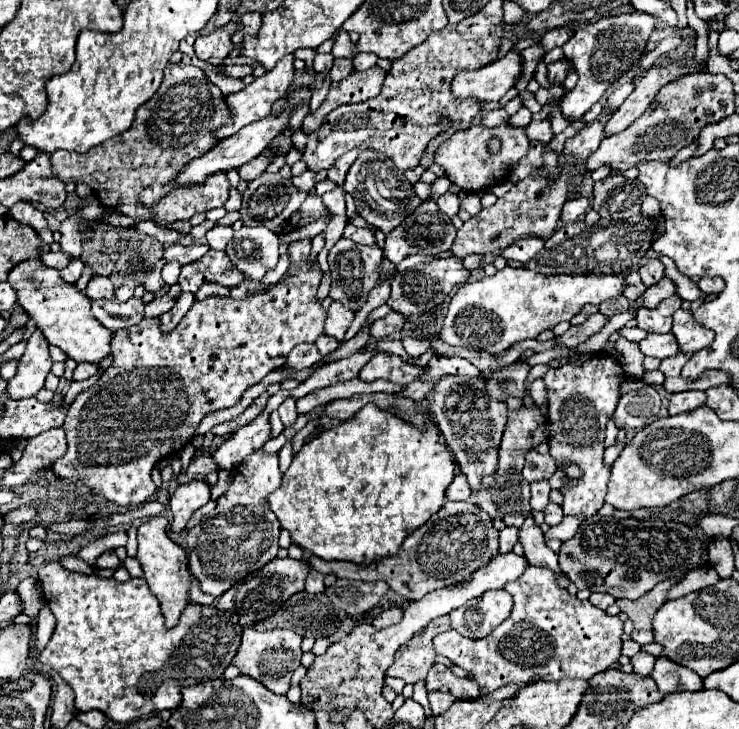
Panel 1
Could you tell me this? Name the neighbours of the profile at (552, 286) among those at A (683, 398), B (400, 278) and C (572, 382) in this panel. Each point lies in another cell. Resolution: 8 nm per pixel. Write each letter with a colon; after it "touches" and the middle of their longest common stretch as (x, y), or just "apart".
A: apart
B: touches (456, 292)
C: apart

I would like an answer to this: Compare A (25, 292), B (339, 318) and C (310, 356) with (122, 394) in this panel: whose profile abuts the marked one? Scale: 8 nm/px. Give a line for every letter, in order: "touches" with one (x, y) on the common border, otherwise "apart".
A: touches (110, 343)
B: touches (324, 321)
C: touches (296, 346)

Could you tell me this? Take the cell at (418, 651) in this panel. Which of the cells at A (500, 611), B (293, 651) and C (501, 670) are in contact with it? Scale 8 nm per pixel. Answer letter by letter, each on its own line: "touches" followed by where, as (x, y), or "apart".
A: touches (450, 621)
B: apart
C: touches (434, 638)

